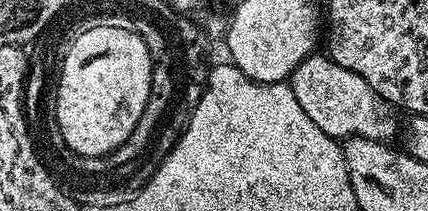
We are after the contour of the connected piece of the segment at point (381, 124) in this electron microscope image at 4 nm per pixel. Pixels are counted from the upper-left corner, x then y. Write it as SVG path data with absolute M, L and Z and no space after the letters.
M325 54L308 56L293 72L291 87L299 106L307 110L307 118L323 130L323 134L332 136L338 142L344 142L351 136L362 136L368 140L392 141L397 128L389 117L390 105L381 99L359 74L339 66Z

